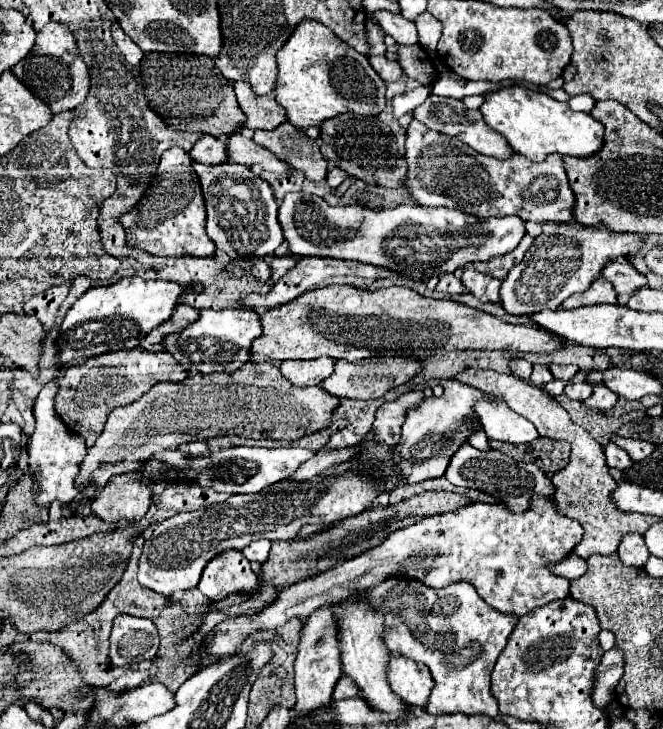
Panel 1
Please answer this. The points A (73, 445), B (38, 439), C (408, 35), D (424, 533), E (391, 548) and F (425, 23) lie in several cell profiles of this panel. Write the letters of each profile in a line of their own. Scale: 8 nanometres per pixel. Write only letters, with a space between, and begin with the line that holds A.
A B
C
D E
F

